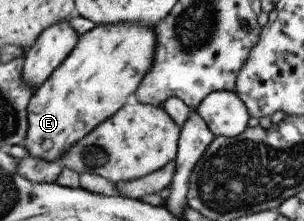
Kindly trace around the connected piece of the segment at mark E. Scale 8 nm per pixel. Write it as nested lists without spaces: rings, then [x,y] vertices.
[[[119,22],[111,25],[97,24],[93,29],[86,31],[83,35],[78,37],[77,43],[73,49],[67,54],[67,57],[52,71],[52,74],[40,85],[37,86],[35,91],[31,94],[26,107],[26,134],[25,149],[28,151],[27,156],[43,158],[48,162],[59,161],[60,155],[70,147],[71,144],[78,142],[84,135],[87,135],[94,127],[97,127],[104,119],[111,117],[125,102],[133,97],[133,93],[143,76],[151,69],[156,48],[156,33],[154,27],[151,29],[149,26],[139,22]]]

